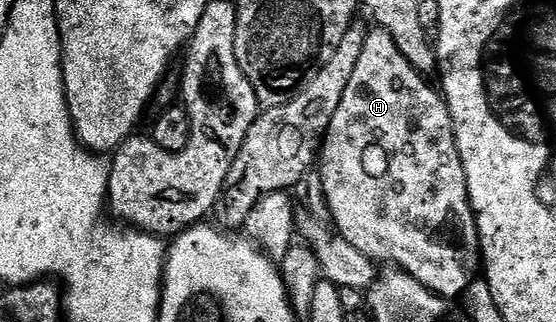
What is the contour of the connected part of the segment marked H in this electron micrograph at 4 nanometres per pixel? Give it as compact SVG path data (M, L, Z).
M378 27L372 28L365 39L365 47L361 47L361 59L357 59L357 67L353 67L353 76L349 78L349 87L345 87L345 96L341 99L341 107L337 107L337 115L333 115L333 123L329 123L327 136L321 146L321 164L318 166L321 179L324 181L325 199L328 201L329 211L332 212L332 222L340 237L343 237L357 251L361 251L376 263L386 263L388 266L402 269L417 283L421 283L431 293L439 297L455 299L455 296L466 294L472 281L476 280L477 270L481 265L479 252L479 232L475 226L475 216L469 203L465 171L461 163L461 155L457 151L455 132L451 116L447 110L447 103L438 92L431 90L426 76L418 73L397 51L397 43L393 43L391 36Z

